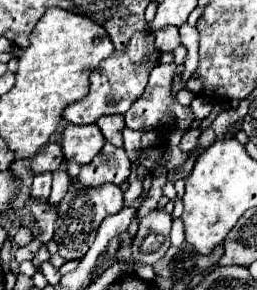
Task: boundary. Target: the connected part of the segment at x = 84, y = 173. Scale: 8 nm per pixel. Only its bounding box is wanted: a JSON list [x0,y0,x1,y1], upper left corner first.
[77,144,131,186]

